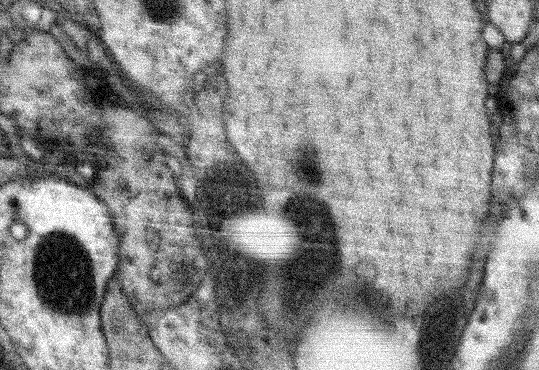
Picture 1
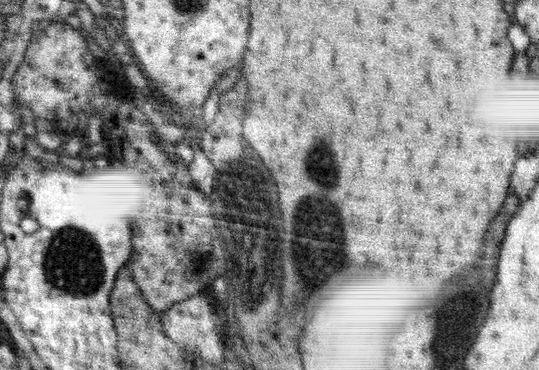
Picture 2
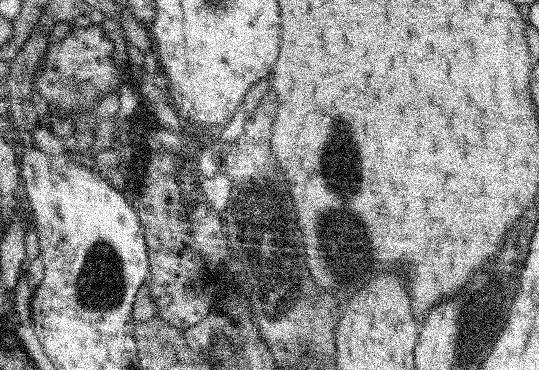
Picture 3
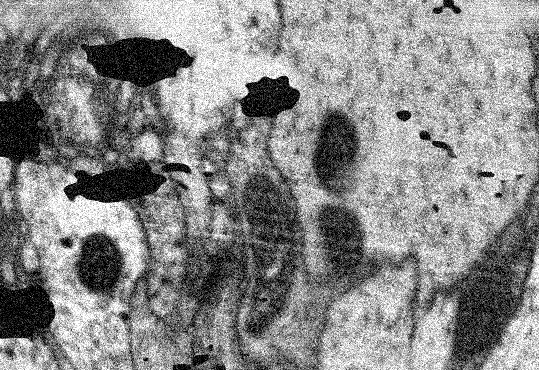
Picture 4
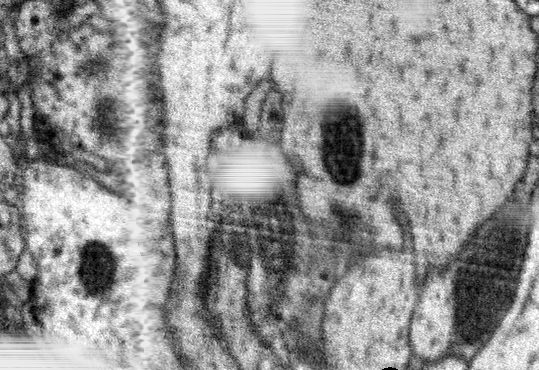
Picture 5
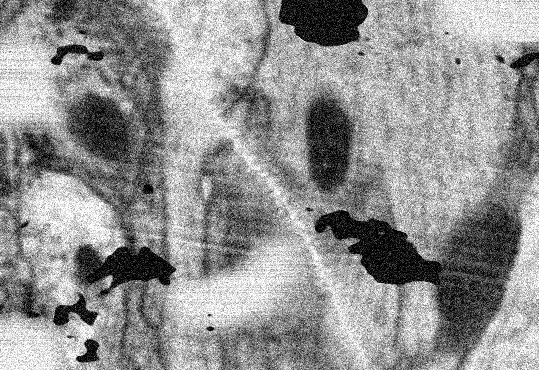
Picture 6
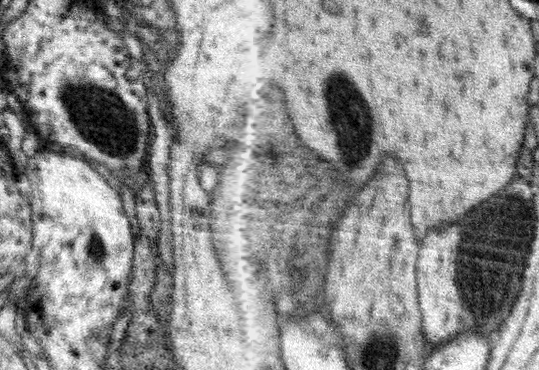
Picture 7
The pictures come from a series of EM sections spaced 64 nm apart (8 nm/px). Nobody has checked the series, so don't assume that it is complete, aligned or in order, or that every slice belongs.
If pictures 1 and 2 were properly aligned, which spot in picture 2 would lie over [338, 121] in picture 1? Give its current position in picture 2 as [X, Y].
[356, 124]

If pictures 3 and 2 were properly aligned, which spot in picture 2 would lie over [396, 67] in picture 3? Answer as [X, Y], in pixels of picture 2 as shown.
[369, 58]

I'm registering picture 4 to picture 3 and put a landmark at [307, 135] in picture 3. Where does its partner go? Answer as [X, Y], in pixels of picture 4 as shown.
[300, 141]

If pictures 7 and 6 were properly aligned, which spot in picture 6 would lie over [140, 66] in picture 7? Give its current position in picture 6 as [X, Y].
[135, 70]

